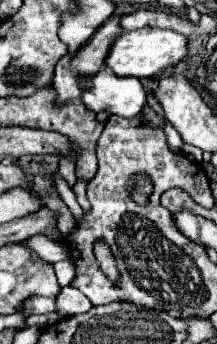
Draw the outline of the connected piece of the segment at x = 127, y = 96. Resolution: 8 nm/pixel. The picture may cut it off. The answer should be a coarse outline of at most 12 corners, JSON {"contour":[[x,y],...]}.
{"contour":[[101,67],[81,93],[93,111],[135,117],[145,105],[139,79]]}

